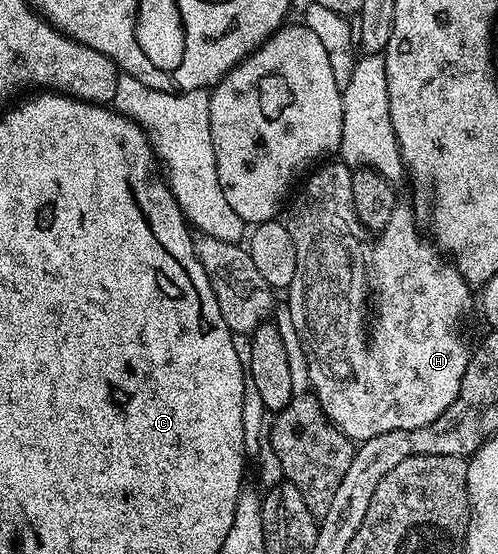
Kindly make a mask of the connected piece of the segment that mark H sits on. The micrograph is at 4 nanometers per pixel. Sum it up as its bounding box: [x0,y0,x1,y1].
[285,163,477,442]

